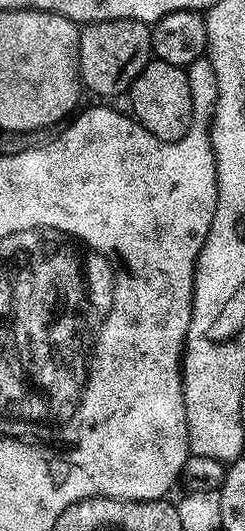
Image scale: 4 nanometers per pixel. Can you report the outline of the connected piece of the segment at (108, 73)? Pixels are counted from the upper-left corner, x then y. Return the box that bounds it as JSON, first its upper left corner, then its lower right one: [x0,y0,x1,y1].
[79,20,155,96]

